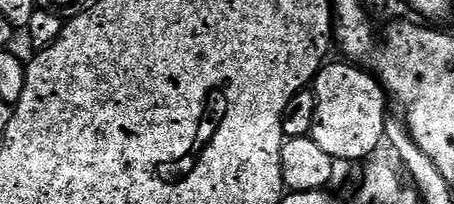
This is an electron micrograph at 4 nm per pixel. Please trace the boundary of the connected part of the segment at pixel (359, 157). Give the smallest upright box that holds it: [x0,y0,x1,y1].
[310,61,386,163]

